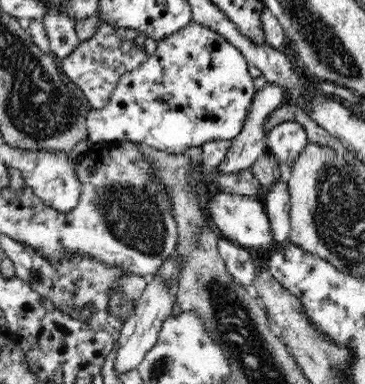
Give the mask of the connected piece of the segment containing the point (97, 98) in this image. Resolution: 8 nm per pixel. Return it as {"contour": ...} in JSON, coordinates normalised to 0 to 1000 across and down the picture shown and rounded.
{"contour":[[[277,49],[271,70],[249,99],[219,107],[192,146],[162,161],[170,193],[184,198],[184,214],[216,240],[252,284],[285,281],[332,198],[381,177],[408,151],[395,120],[378,122],[367,107],[329,99],[318,76]]]}

